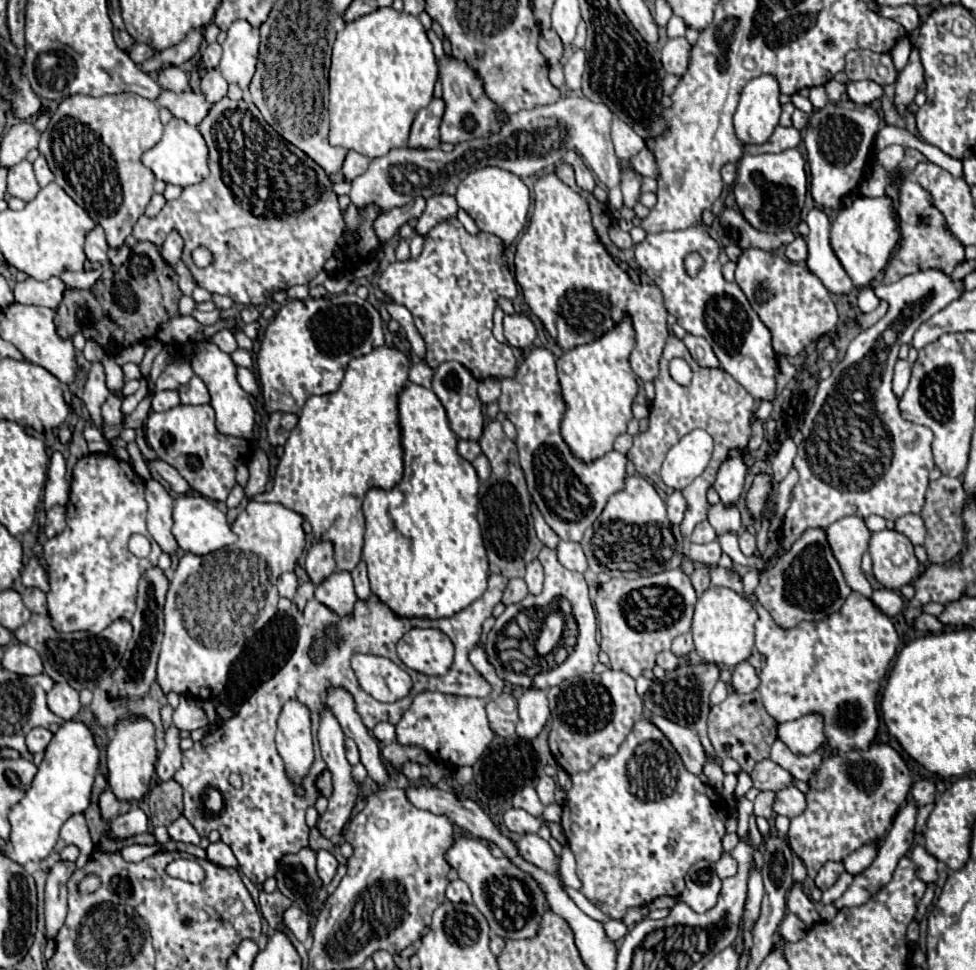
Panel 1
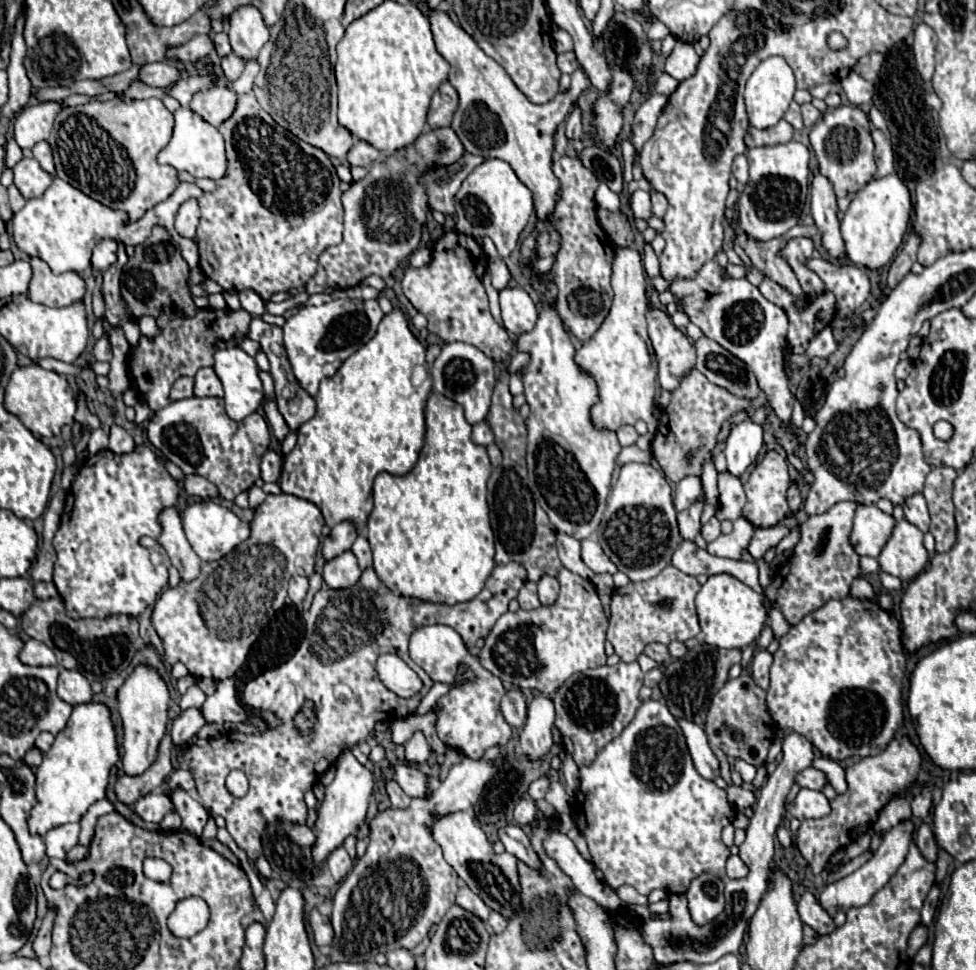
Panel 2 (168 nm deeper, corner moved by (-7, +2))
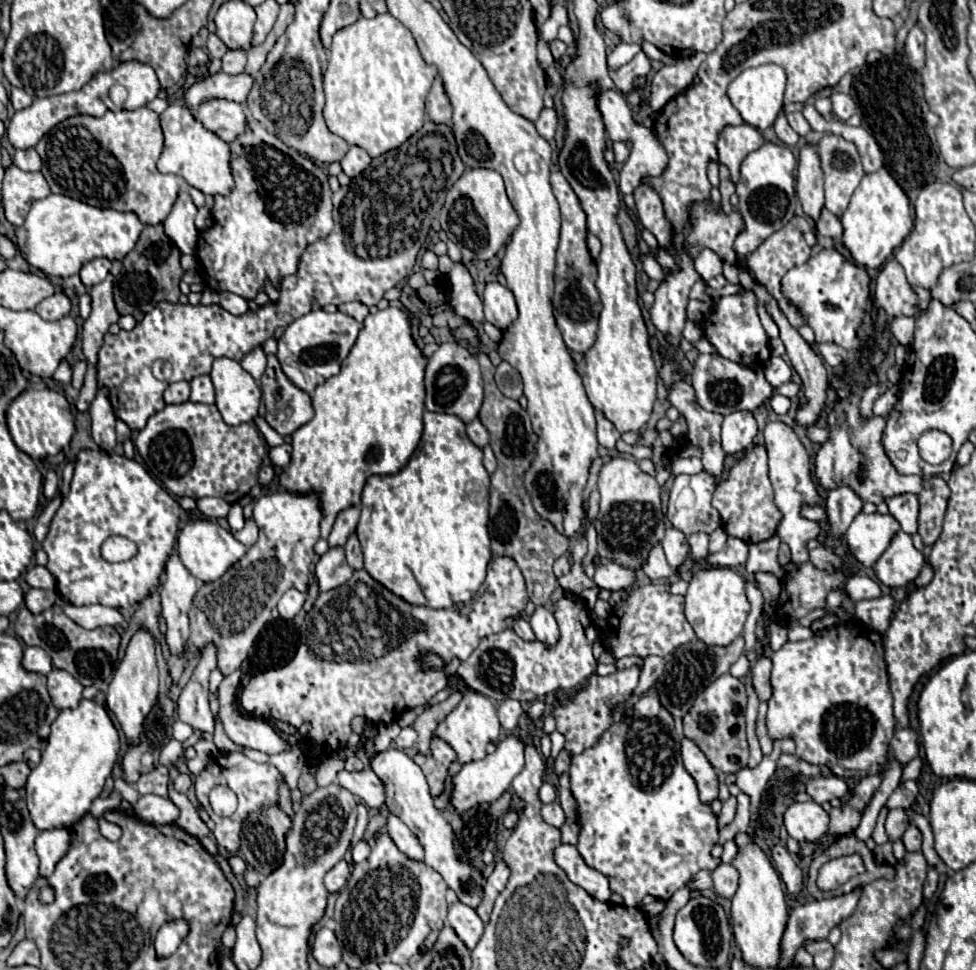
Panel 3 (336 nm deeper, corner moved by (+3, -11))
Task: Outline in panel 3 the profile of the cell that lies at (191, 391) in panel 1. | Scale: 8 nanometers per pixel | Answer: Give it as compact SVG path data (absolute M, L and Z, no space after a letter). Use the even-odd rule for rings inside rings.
M198 376L190 382L192 394L190 400L192 402L200 402L200 404L214 404L214 386L210 376Z

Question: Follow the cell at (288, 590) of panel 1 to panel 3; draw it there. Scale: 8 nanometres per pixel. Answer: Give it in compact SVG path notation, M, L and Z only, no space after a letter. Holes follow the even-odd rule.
M288 590L282 598L280 598L280 602L278 602L278 612L280 612L280 616L284 618L284 620L292 620L300 610L302 610L302 604L304 604L304 600L306 600L306 596L302 594L302 592L298 592L298 590Z

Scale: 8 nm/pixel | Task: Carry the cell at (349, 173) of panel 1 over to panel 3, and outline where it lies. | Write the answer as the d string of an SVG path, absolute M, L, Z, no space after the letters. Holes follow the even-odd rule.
M352 146L352 148L348 150L348 154L342 158L340 164L342 164L344 174L348 174L350 178L354 178L354 176L358 176L360 172L364 172L370 162L372 162L372 158L370 158L362 148Z

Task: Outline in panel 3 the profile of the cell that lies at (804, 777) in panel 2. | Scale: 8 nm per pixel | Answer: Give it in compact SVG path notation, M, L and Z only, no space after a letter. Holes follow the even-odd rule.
M834 774L810 778L810 780L806 780L804 786L806 786L806 792L812 796L812 800L818 804L824 804L832 798L846 798L846 794L850 790L848 784Z

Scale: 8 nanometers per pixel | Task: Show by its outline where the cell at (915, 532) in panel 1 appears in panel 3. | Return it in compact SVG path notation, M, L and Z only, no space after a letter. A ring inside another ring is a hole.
M916 494L894 496L888 500L888 508L906 534L918 532L918 498L916 498Z

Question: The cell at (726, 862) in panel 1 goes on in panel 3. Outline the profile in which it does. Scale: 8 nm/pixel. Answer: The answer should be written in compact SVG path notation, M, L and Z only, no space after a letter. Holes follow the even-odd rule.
M720 864L712 872L712 880L714 880L714 890L718 896L732 898L736 894L736 888L738 888L740 874L736 872L736 868L732 868L732 864Z

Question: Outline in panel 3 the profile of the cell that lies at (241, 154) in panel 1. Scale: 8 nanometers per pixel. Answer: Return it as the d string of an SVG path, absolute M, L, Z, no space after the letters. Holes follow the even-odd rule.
M250 116L246 130L230 142L230 152L234 188L228 196L214 196L210 210L214 226L210 232L202 230L198 256L208 288L254 300L268 282L280 290L280 280L296 272L304 248L330 234L332 192L324 170L268 134Z

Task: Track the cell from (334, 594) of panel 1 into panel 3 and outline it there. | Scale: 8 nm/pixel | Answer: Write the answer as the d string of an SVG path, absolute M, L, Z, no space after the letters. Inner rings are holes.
M330 548L316 564L316 580L320 592L338 588L340 584L346 584L350 578L352 578L352 570L346 562L344 548Z

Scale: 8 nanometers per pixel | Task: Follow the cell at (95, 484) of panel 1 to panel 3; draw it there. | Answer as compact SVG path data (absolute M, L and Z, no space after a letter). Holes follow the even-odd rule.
M82 450L76 456L76 470L70 486L70 494L64 498L56 516L52 518L50 532L42 542L44 552L48 554L46 568L56 578L56 592L62 600L74 606L86 604L102 604L110 608L130 608L140 604L152 592L156 592L160 584L160 574L168 556L174 550L174 540L178 534L178 516L176 516L176 500L164 490L136 460L126 456L108 454L102 450ZM108 536L124 536L138 546L138 554L132 560L110 564L102 558L100 546Z

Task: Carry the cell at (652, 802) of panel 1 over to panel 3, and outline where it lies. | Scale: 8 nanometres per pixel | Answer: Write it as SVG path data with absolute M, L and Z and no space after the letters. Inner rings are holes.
M642 696L630 716L604 732L594 748L584 750L572 758L570 764L570 790L578 804L578 852L584 862L608 876L610 890L624 898L624 906L638 906L644 896L670 900L678 888L692 886L700 870L712 870L720 860L710 856L712 846L718 842L716 814L710 804L700 802L692 776L682 766L680 736L674 728L674 718L662 708L656 696Z

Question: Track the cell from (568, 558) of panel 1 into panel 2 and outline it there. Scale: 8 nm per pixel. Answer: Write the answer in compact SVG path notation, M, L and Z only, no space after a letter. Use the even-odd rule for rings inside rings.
M596 539L582 541L582 559L594 573L616 573L618 567L604 555L600 543Z

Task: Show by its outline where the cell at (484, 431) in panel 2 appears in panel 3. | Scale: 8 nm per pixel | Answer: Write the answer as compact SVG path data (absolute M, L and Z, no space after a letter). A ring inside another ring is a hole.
M474 420L472 424L468 424L468 426L466 426L466 434L468 434L470 442L476 444L478 448L484 448L484 446L488 444L488 440L490 440L488 430L480 424L480 420Z

